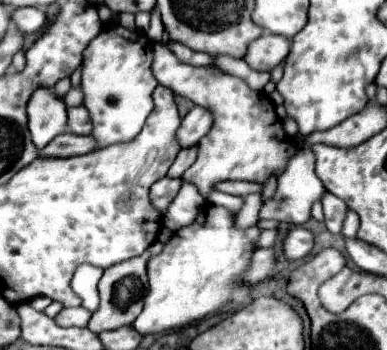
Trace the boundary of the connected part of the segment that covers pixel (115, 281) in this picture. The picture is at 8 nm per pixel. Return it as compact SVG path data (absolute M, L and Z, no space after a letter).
M156 241L152 246L148 247L142 256L134 258L134 260L128 260L128 262L120 262L112 268L108 268L100 280L100 308L92 314L90 318L90 324L88 328L94 332L94 334L100 334L100 332L106 332L106 330L118 330L122 326L130 326L136 316L142 312L142 298L146 296L146 290L148 290L148 276L146 276L146 262L152 254L160 254L164 245Z

